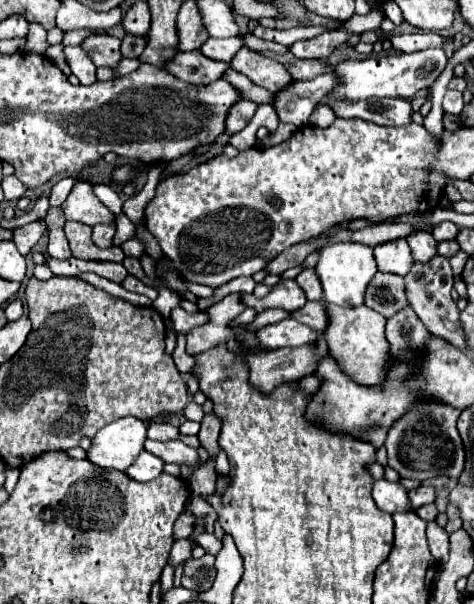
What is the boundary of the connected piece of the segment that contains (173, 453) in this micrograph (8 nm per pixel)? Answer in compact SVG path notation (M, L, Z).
M147 439L147 441L145 441L145 449L147 449L149 453L161 457L165 463L187 465L187 467L191 467L193 471L205 465L205 463L201 463L197 449L185 445L181 439L173 439L173 441L167 441L167 443Z

